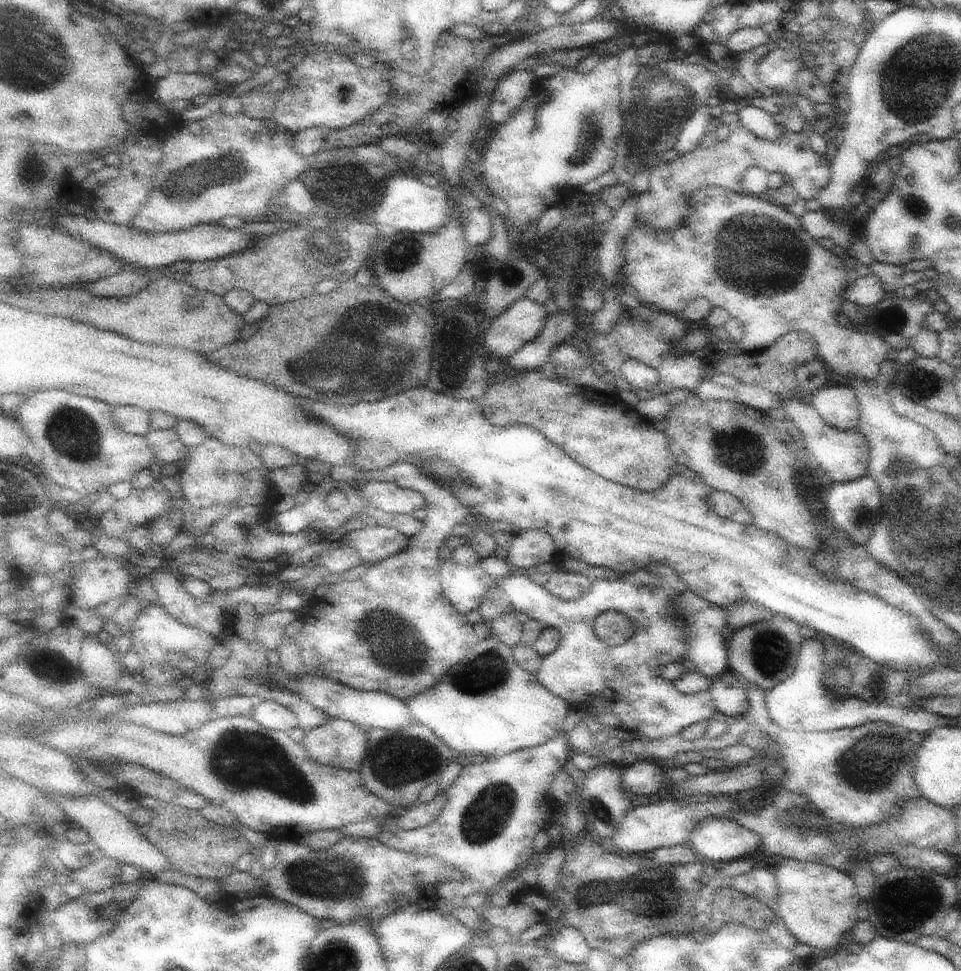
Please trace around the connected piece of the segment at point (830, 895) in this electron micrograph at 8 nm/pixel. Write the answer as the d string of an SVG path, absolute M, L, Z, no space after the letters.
M790 857L774 866L773 873L779 890L777 913L796 940L813 946L816 955L828 954L836 949L841 944L839 938L842 934L853 930L859 921L858 904L861 898L852 877L833 866Z

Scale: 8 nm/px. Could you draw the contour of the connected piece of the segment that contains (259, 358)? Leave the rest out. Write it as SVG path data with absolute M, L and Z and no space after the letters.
M352 279L339 282L336 290L324 295L314 292L309 297L299 298L297 301L288 301L284 304L272 305L268 313L268 318L261 322L257 332L253 336L245 341L235 341L234 343L223 346L212 352L210 356L207 356L207 359L212 364L235 372L247 379L254 379L264 384L275 386L284 392L294 394L294 396L306 396L306 398L310 398L310 400L324 400L324 402L336 402L336 404L356 404L356 402L362 402L362 400L366 400L366 402L368 402L368 400L382 400L411 388L424 388L427 386L431 373L433 355L432 327L434 320L432 320L432 317L430 310L420 304L416 304L416 302L404 304L396 300L377 282L374 285L364 286Z

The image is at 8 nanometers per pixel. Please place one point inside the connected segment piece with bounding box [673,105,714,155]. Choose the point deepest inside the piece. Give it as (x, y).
(695, 128)

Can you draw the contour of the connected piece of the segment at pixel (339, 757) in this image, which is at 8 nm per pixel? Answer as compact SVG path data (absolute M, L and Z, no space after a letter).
M333 717L322 726L307 731L302 743L312 762L317 765L358 773L367 753L367 742L367 732L360 725Z

